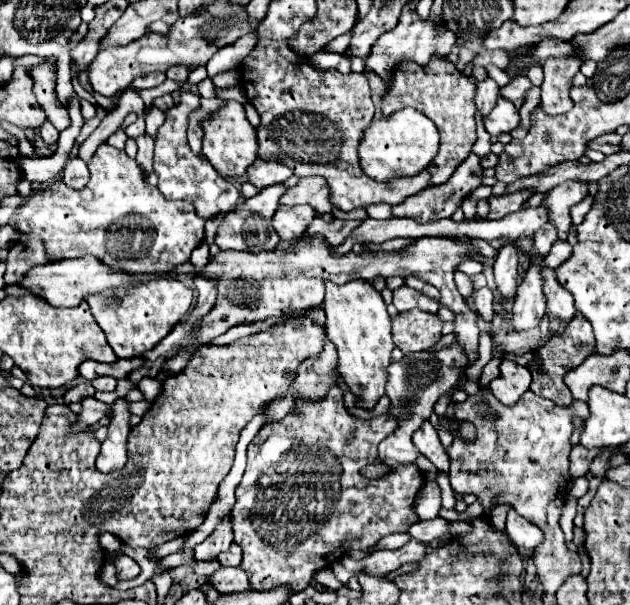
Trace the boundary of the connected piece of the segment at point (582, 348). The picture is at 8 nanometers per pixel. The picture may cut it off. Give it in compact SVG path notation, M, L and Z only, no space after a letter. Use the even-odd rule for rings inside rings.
M577 316L573 320L573 324L569 324L569 332L565 332L565 336L553 336L549 344L545 344L545 346L539 348L539 354L541 354L541 360L543 360L543 368L541 368L541 372L537 372L535 368L531 368L531 372L533 372L531 390L537 396L541 396L541 398L557 400L557 404L571 404L573 398L569 396L569 388L565 388L565 384L563 384L563 376L569 370L577 368L581 364L581 360L585 360L585 356L589 354L589 350L593 348L593 344L595 344L595 340L591 336L589 322L583 316ZM573 360L577 360L577 364Z

